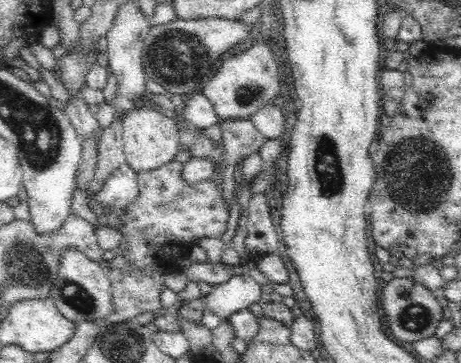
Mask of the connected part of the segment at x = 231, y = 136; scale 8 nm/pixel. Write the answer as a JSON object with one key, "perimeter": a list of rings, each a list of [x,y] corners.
{"perimeter":[[[251,118],[219,119],[218,125],[222,133],[225,157],[221,184],[225,191],[225,206],[230,215],[235,185],[233,181],[234,165],[242,155],[251,155],[260,151],[267,143],[268,137],[263,135],[252,122]]]}

